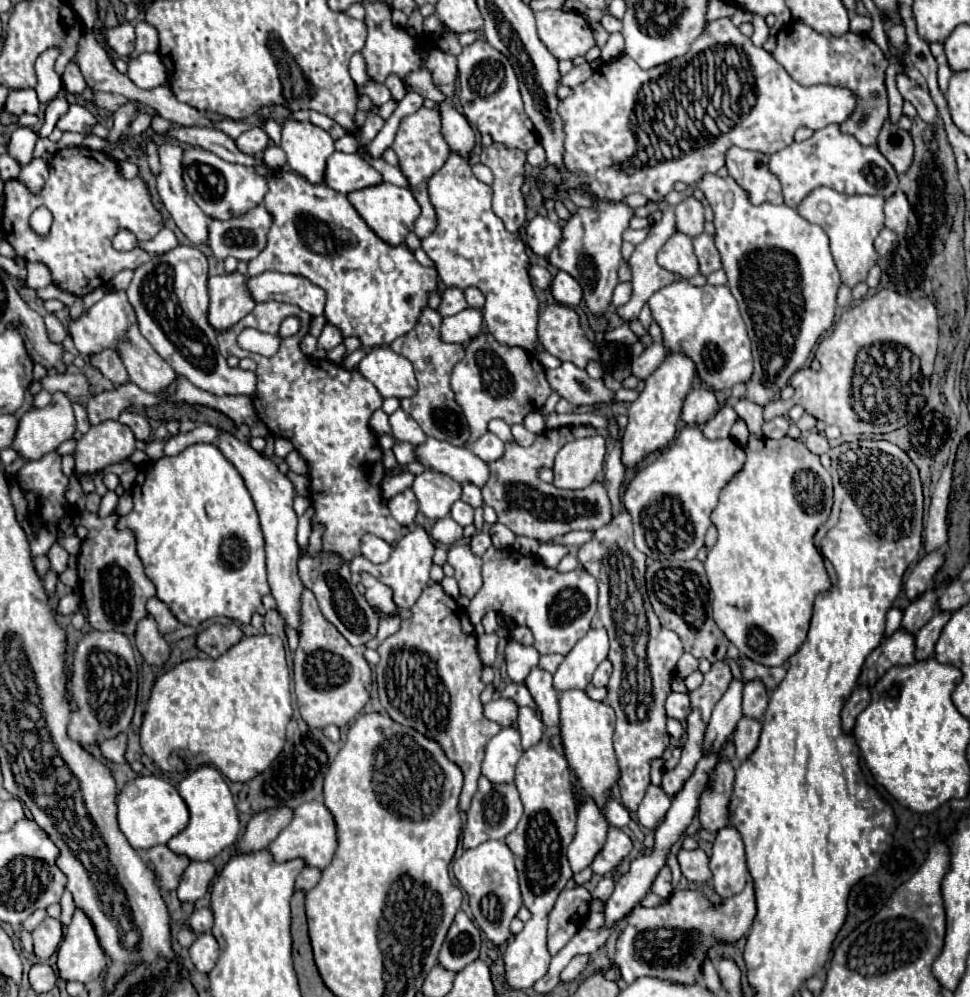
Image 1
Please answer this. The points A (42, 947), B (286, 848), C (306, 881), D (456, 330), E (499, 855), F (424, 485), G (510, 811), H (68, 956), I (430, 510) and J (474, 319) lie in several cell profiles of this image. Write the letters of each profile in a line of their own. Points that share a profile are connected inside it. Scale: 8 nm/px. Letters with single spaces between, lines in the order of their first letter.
A
B
C
D J
E
F I
G
H

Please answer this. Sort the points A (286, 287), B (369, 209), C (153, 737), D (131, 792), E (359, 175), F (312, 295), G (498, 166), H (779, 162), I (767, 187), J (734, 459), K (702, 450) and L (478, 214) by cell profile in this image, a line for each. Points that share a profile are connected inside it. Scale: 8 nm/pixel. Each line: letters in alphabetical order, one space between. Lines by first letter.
A F
B
C
D
E
G
H
I
J K
L

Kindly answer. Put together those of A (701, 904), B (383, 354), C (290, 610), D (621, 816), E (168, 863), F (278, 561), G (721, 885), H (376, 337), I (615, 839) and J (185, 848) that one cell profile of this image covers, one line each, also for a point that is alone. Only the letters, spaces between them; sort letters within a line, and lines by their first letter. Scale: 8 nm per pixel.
A
B
C F
D
E
G
H
I
J

